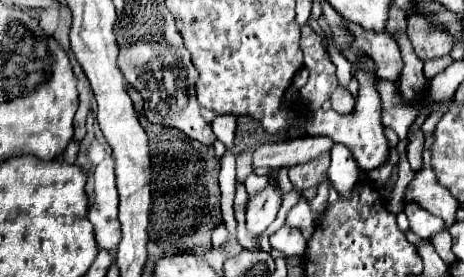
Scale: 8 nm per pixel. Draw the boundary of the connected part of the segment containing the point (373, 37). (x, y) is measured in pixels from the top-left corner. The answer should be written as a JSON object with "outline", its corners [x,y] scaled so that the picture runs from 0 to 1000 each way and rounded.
{"outline":[[[754,76],[746,83],[746,97],[754,97],[754,119],[763,126],[763,155],[772,155],[767,184],[780,184],[780,199],[806,220],[806,264],[823,285],[858,292],[871,227],[862,206],[862,170],[841,134],[841,119],[789,112]]]}

